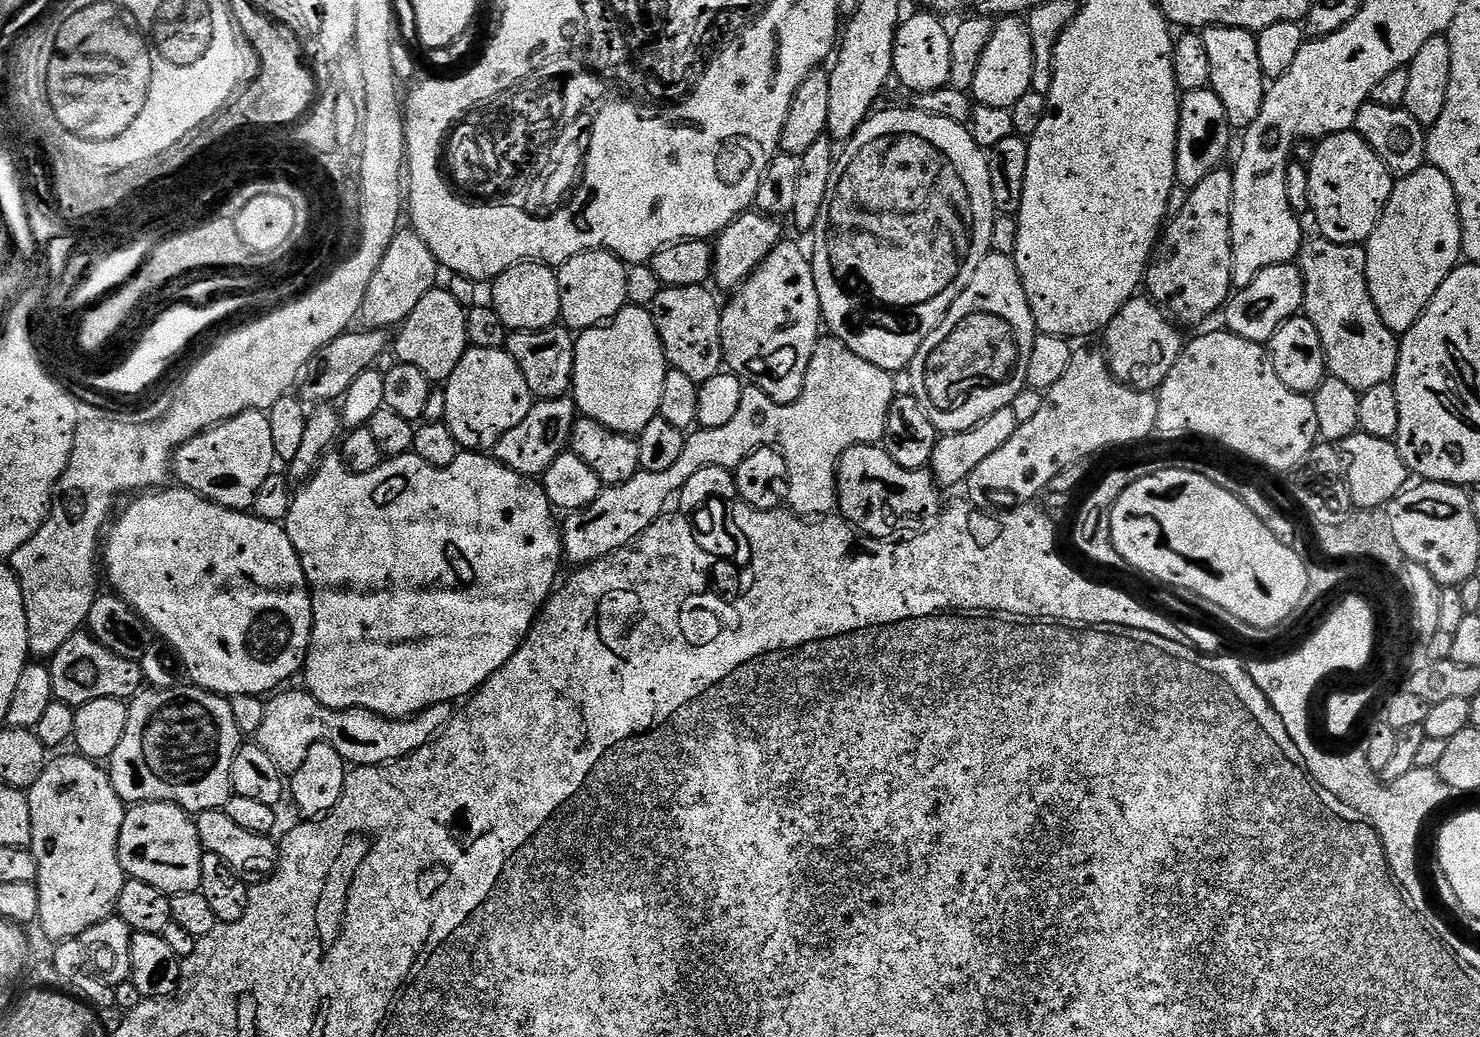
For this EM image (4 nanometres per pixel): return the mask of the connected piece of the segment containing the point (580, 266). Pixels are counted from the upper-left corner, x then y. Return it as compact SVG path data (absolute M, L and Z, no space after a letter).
M586 250L566 263L559 265L558 298L560 299L560 320L569 330L598 328L613 320L628 304L626 274L628 268L607 250Z

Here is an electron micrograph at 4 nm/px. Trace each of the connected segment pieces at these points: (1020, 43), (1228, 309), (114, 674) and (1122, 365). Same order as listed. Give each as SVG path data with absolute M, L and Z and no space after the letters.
M1005 16L995 21L982 62L978 62L978 74L974 74L971 95L977 105L986 108L1015 109L1017 102L1033 91L1032 75L1036 71L1038 65L1027 19Z
M1293 262L1266 266L1266 270L1262 270L1258 278L1254 278L1254 282L1250 282L1250 286L1239 289L1229 299L1222 316L1228 319L1227 331L1255 344L1267 345L1287 320L1301 315L1303 306L1304 272L1299 263Z
M81 630L71 636L51 657L52 695L63 704L71 704L78 709L94 699L118 699L131 701L141 691L145 678L141 665L135 660L127 660L102 646L87 631Z
M1151 298L1140 299L1128 300L1126 306L1122 306L1122 310L1118 310L1118 314L1114 314L1114 318L1102 333L1105 344L1103 347L1106 349L1109 368L1119 380L1132 388L1137 388L1139 392L1155 393L1170 374L1170 370L1174 370L1178 358L1184 352L1186 340L1185 337L1180 337L1179 330L1181 331L1181 329L1173 323L1168 313L1155 300Z

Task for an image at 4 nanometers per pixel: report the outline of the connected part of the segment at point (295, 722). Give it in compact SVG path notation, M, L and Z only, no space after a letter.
M307 690L283 692L273 695L265 703L266 718L262 718L258 743L266 754L270 754L270 758L274 758L278 770L285 774L294 773L298 766L302 766L310 746L329 741L334 750L342 754L345 762L352 766L389 764L392 760L401 760L435 740L448 727L454 715L452 704L435 704L411 718L393 718L379 716L365 708L327 708Z

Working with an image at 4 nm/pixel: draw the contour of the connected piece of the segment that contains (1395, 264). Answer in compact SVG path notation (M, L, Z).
M1431 166L1422 167L1409 176L1399 177L1395 181L1392 197L1374 230L1374 234L1366 242L1366 282L1370 286L1370 298L1374 298L1374 306L1382 318L1382 322L1386 322L1386 326L1391 332L1403 334L1412 329L1414 322L1418 322L1420 315L1428 309L1428 303L1432 301L1434 294L1438 294L1438 286L1442 286L1442 282L1446 282L1448 275L1461 263L1463 250L1460 199L1456 197L1456 190L1450 182L1450 178L1446 178L1446 174L1442 174L1442 170Z

